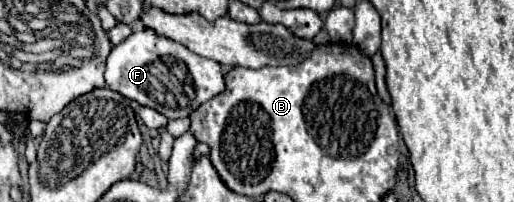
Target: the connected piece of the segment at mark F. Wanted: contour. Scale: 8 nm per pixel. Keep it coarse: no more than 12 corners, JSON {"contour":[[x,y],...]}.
{"contour":[[149,27],[111,49],[105,83],[189,117],[225,89],[221,65]]}

